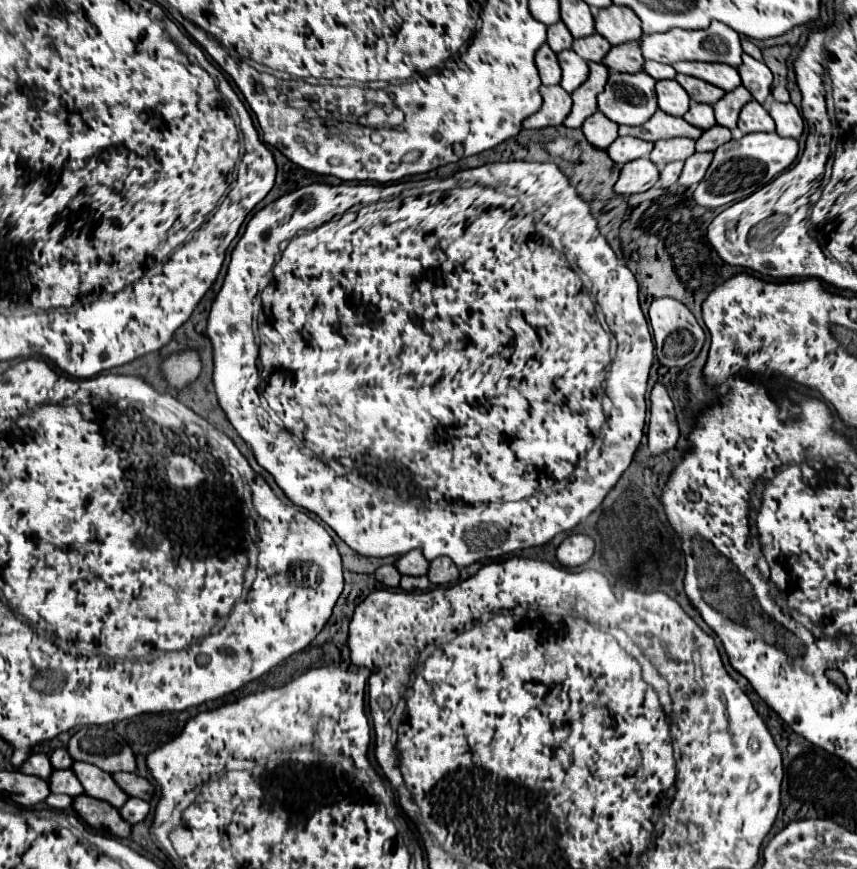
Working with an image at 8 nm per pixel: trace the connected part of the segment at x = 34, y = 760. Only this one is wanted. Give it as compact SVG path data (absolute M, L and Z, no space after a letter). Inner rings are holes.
M32 753L32 755L24 761L24 765L20 767L20 773L48 779L48 777L54 773L54 769L52 769L52 763L48 761L48 755L46 755L46 753Z

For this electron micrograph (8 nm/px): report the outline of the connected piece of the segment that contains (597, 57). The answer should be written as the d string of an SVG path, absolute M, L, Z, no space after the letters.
M594 33L594 35L588 35L588 37L574 39L572 49L584 61L602 61L606 57L606 53L610 51L610 45L608 45L608 41L604 41L604 37L600 37L598 33Z

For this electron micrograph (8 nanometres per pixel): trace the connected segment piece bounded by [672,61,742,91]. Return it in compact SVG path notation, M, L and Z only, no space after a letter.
M690 61L690 63L676 63L672 65L678 73L698 77L702 81L708 81L724 91L736 89L742 81L738 75L738 69L724 63L706 63L706 61Z

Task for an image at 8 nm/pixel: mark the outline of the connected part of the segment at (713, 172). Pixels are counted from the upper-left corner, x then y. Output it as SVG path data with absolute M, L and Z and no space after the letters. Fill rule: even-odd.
M750 133L740 139L732 139L714 151L714 161L710 163L708 173L694 189L694 201L708 209L740 201L780 175L796 159L796 155L798 141L780 137L778 133Z

